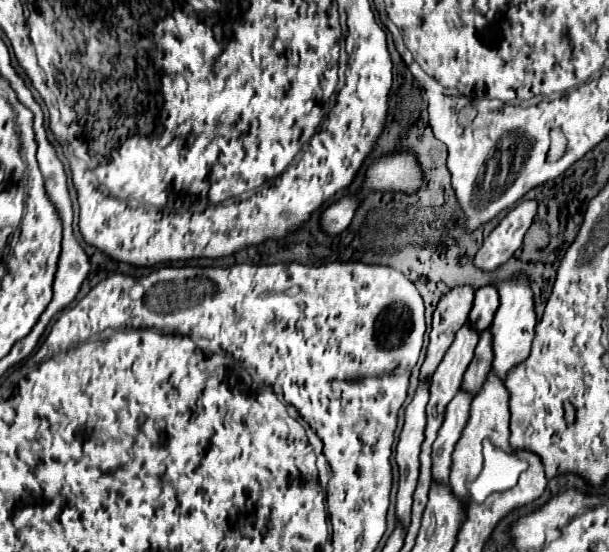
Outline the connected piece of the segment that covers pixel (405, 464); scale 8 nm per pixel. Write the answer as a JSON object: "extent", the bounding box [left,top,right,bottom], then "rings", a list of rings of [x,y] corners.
{"extent":[395,379,429,525],"rings":[[[429,379],[419,381],[413,401],[405,409],[405,423],[397,443],[395,461],[399,465],[399,491],[397,491],[397,519],[409,525],[413,491],[419,479],[419,453],[425,441],[425,405],[429,401]]]}

